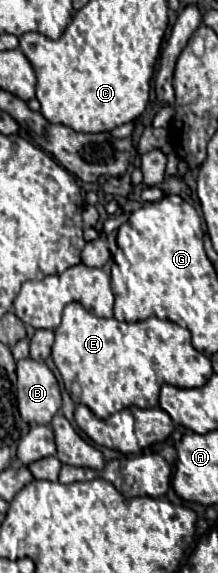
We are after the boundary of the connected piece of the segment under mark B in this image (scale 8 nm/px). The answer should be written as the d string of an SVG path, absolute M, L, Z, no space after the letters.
M20 360L16 365L16 401L24 422L50 424L60 410L60 388L50 368L40 360Z

